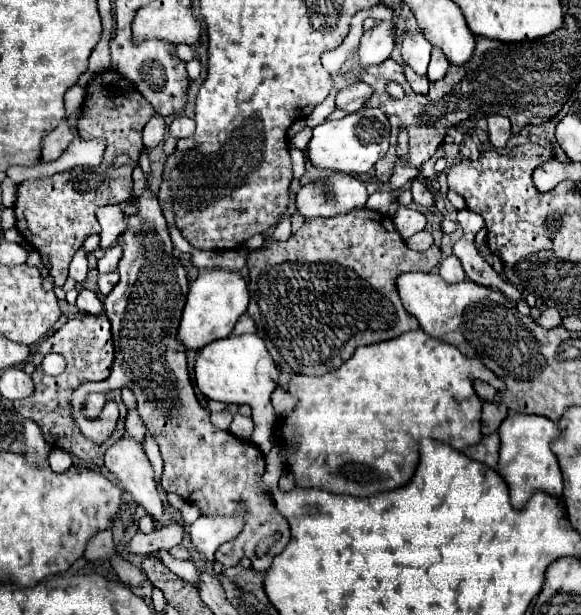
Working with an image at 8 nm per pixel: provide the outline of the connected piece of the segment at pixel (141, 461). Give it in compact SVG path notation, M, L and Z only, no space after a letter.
M122 436L106 450L104 464L120 480L122 488L158 522L162 518L162 500L156 490L152 464L142 444Z

